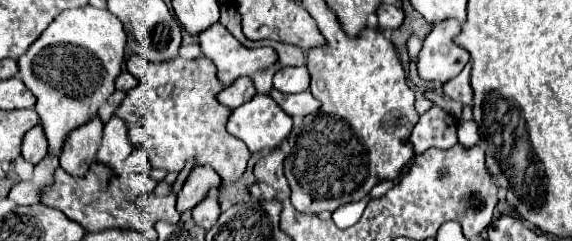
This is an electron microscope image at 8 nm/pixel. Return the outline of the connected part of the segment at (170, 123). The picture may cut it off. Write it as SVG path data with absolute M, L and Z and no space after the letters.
M131 55L127 59L127 71L137 79L137 85L127 91L125 101L119 105L119 109L115 113L127 123L131 143L135 147L143 147L149 151L153 167L161 167L161 169L179 173L179 171L183 171L183 167L189 159L195 159L195 165L215 167L215 171L223 179L221 187L233 185L245 173L251 153L243 141L239 141L225 129L231 109L221 105L219 101L215 101L215 93L221 91L223 87L215 75L217 69L215 69L213 61L209 61L207 57L199 57L199 59L175 57L171 61L151 63L151 61L143 59L141 55Z

